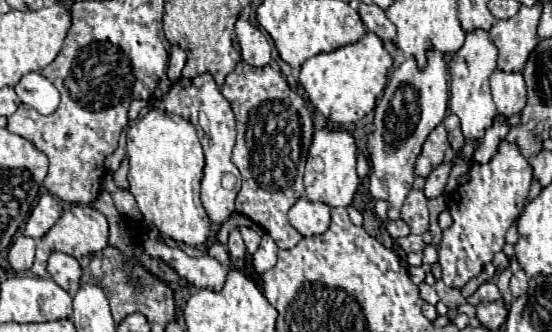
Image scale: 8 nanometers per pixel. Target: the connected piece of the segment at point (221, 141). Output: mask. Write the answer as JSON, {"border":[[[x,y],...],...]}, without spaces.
{"border":[[[209,74],[197,78],[180,78],[165,96],[152,103],[153,108],[169,114],[183,116],[197,128],[205,156],[203,180],[201,180],[201,202],[211,224],[223,224],[235,212],[235,196],[241,188],[241,174],[231,162],[231,150],[235,146],[235,114],[229,102],[223,98],[215,80]]]}

